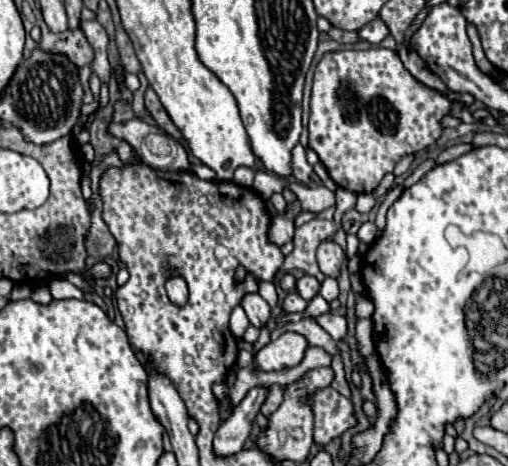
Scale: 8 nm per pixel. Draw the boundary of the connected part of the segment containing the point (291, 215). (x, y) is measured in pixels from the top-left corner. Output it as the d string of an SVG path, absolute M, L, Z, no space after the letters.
M295 201L295 203L291 203L291 205L287 207L287 213L285 213L285 215L273 217L271 229L269 229L269 239L271 239L271 243L275 243L275 245L281 247L283 243L287 243L287 241L293 239L293 231L295 231L293 219L295 219L295 215L297 215L299 211L301 211L301 205L299 205L299 201Z

